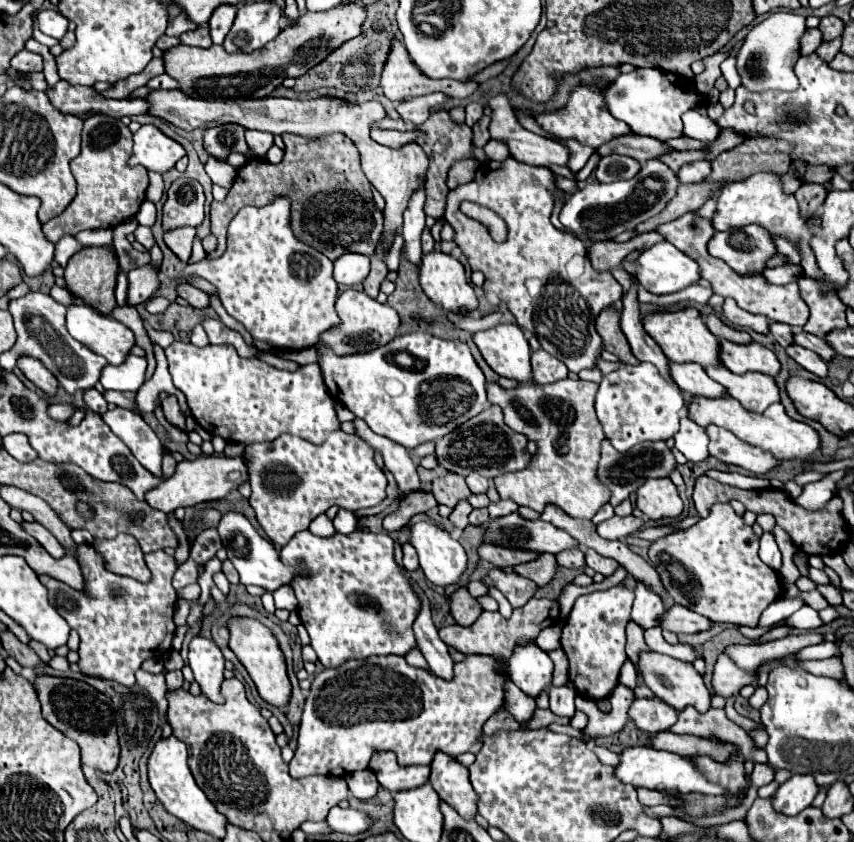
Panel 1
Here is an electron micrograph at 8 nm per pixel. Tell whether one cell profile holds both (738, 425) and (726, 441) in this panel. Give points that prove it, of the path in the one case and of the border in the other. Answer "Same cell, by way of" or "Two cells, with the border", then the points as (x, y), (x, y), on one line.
Two cells, with the border (703, 427), (707, 427), (711, 423), (715, 424), (732, 432), (742, 442), (757, 446), (764, 452), (773, 454), (774, 458), (780, 461)

